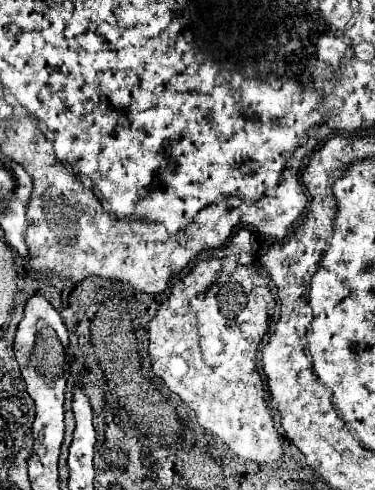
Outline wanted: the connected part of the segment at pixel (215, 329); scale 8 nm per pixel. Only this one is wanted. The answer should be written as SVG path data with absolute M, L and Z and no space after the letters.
M246 228L238 230L238 232L236 232L236 234L234 234L234 236L232 236L224 246L220 246L220 248L216 248L216 250L210 250L208 254L214 254L214 252L220 252L220 254L224 254L224 256L222 256L222 258L204 258L204 260L200 260L200 262L196 264L196 270L192 270L188 276L176 280L176 282L174 282L174 288L170 290L170 298L168 298L164 304L160 304L156 316L148 322L148 354L152 354L154 368L170 368L170 390L172 390L174 394L178 394L178 396L180 396L180 398L182 398L182 400L184 400L184 402L186 402L186 404L188 404L188 406L198 414L198 422L200 422L200 426L202 426L204 430L214 429L216 434L220 434L220 438L226 440L226 446L228 446L232 452L236 452L240 458L244 458L244 460L252 460L252 462L258 462L258 464L264 464L264 466L270 466L270 468L278 468L278 464L280 464L282 458L284 458L284 450L282 450L282 438L280 438L280 434L285 434L283 442L290 442L290 440L288 440L284 428L283 433L279 433L277 426L274 425L273 414L276 410L272 408L272 396L270 396L268 376L266 376L266 372L264 372L264 368L262 368L262 351L260 354L261 364L258 364L259 361L257 360L256 366L256 350L258 350L262 338L264 339L267 337L266 344L268 344L268 338L270 338L270 334L274 332L276 324L278 324L278 320L280 320L280 306L282 306L282 304L280 304L280 298L278 298L278 288L272 284L272 281L265 270L262 270L260 267L256 268L256 264L254 264L254 256L252 256L252 248L250 248L250 232L248 232Z

